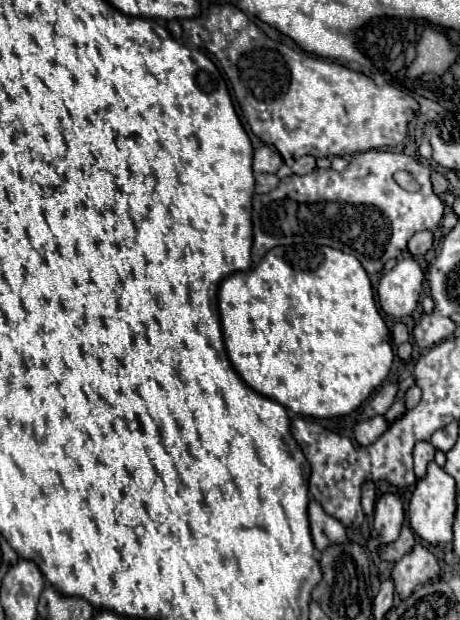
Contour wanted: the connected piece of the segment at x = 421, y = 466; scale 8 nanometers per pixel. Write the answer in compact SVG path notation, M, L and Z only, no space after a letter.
M417 441L413 449L413 459L415 459L415 475L421 479L427 471L427 463L433 461L435 457L435 447L429 441Z

